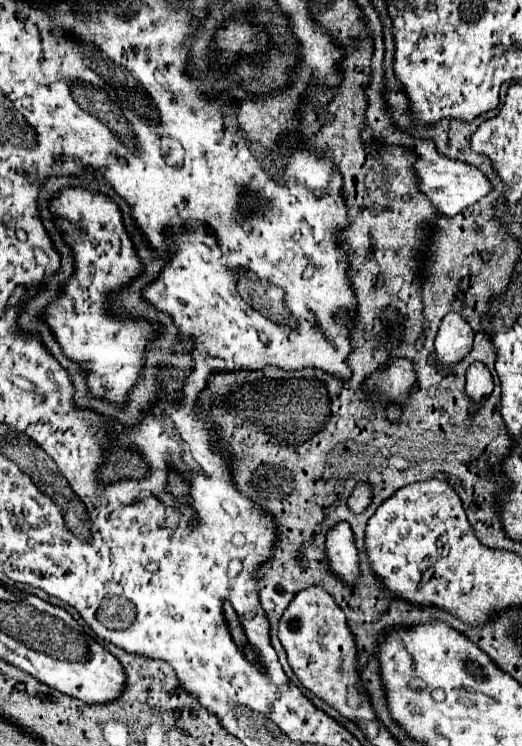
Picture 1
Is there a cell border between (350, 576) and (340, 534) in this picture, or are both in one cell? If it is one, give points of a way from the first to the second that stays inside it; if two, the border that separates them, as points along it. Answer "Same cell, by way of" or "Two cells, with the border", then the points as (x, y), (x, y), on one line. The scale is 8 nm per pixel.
Same cell, by way of (344, 555)

